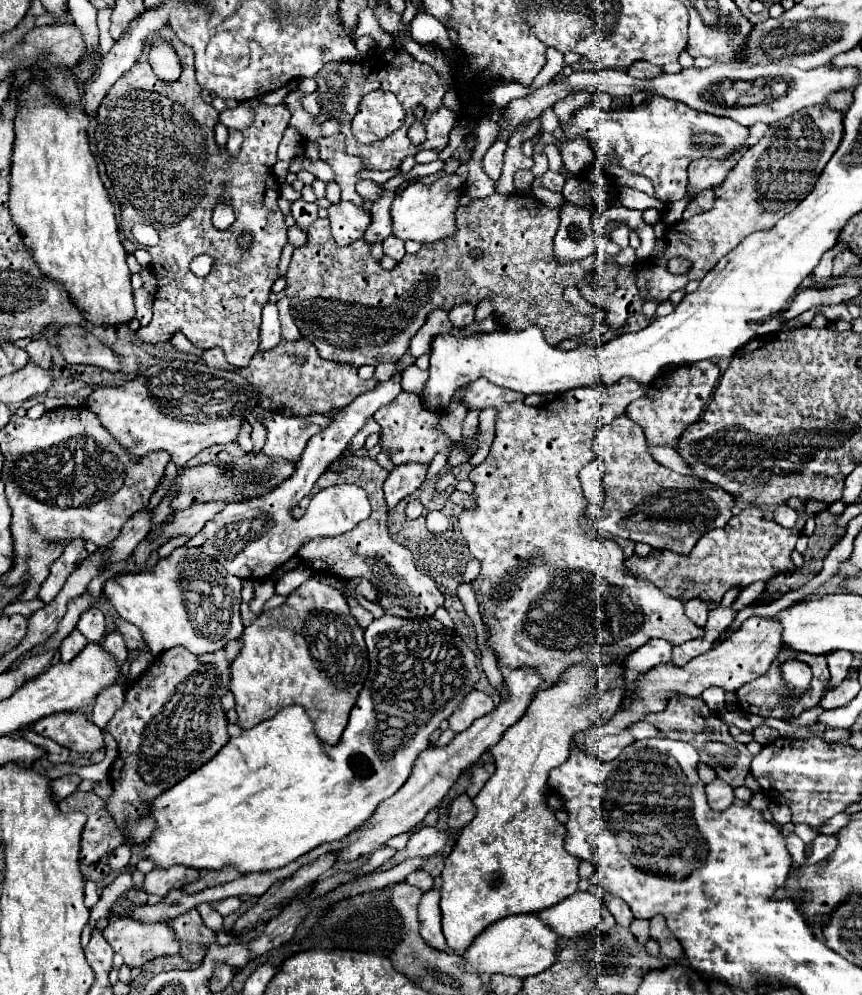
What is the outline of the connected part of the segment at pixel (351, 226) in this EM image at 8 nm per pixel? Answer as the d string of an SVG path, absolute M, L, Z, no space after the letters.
M340 202L328 208L328 220L332 236L340 246L346 246L364 236L368 224L372 222L370 212L356 206L354 202Z

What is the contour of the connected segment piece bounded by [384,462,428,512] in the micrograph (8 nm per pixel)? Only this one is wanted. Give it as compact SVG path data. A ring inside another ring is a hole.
M412 462L412 464L396 466L390 472L390 476L384 482L384 494L386 494L388 512L392 512L400 500L408 498L414 490L418 490L418 486L426 478L426 470L428 470L428 466Z

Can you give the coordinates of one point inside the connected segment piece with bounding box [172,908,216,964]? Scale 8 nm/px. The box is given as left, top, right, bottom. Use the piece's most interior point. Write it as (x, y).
(194, 937)

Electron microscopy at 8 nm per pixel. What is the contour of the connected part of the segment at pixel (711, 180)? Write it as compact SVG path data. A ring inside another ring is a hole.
M734 154L726 160L710 160L710 158L694 160L692 166L688 166L688 178L690 178L690 182L688 182L688 202L692 202L692 198L696 198L696 194L704 192L706 188L720 186L720 182L724 182L728 170L736 166L740 156L742 154Z

